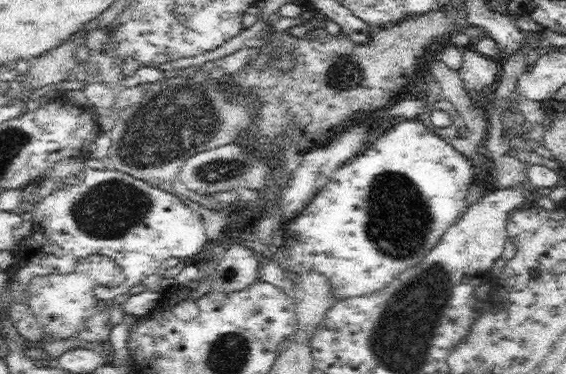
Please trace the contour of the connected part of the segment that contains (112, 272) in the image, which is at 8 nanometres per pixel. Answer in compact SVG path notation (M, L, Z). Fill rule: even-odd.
M88 255L77 260L74 272L53 276L51 274L34 276L30 280L29 299L38 320L44 325L45 334L50 334L52 338L77 337L85 341L107 341L112 327L109 323L109 307L94 299L93 292L96 287L116 288L125 280L126 274L116 264L115 260L104 255Z

